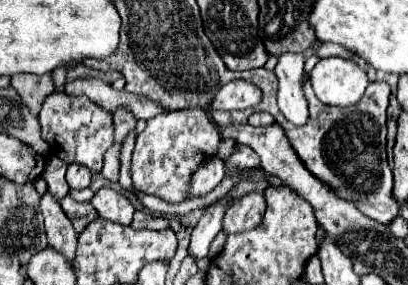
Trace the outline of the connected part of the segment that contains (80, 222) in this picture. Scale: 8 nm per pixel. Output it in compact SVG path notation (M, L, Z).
M69 195L61 201L61 207L63 207L65 215L71 219L77 233L81 233L89 223L93 223L97 219L97 213L91 203L77 203Z

